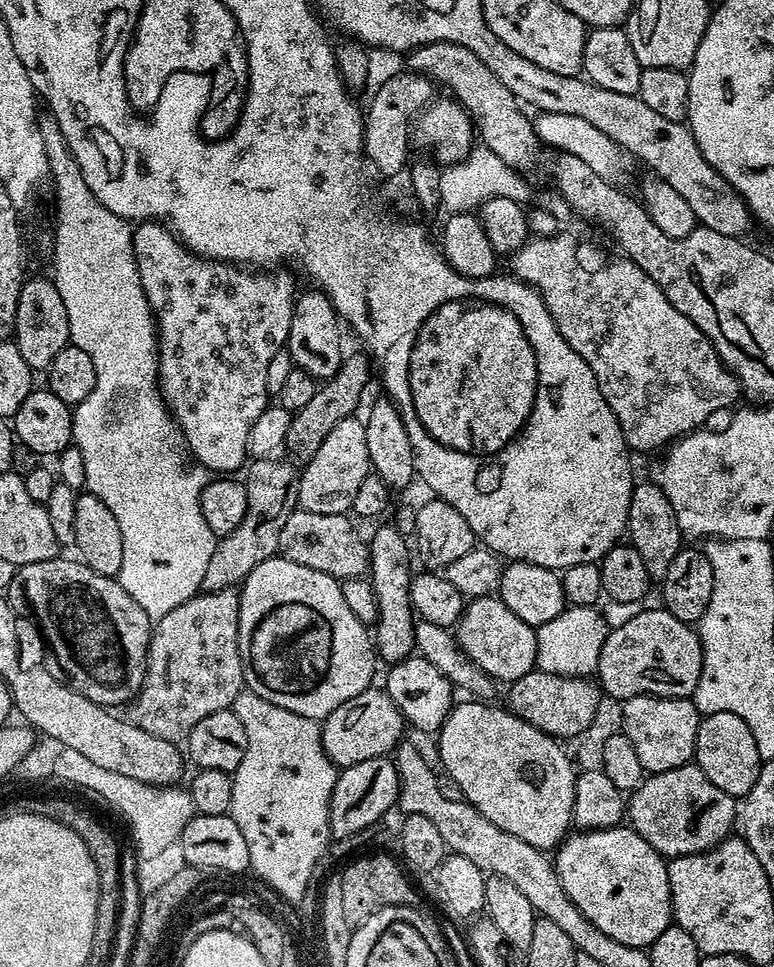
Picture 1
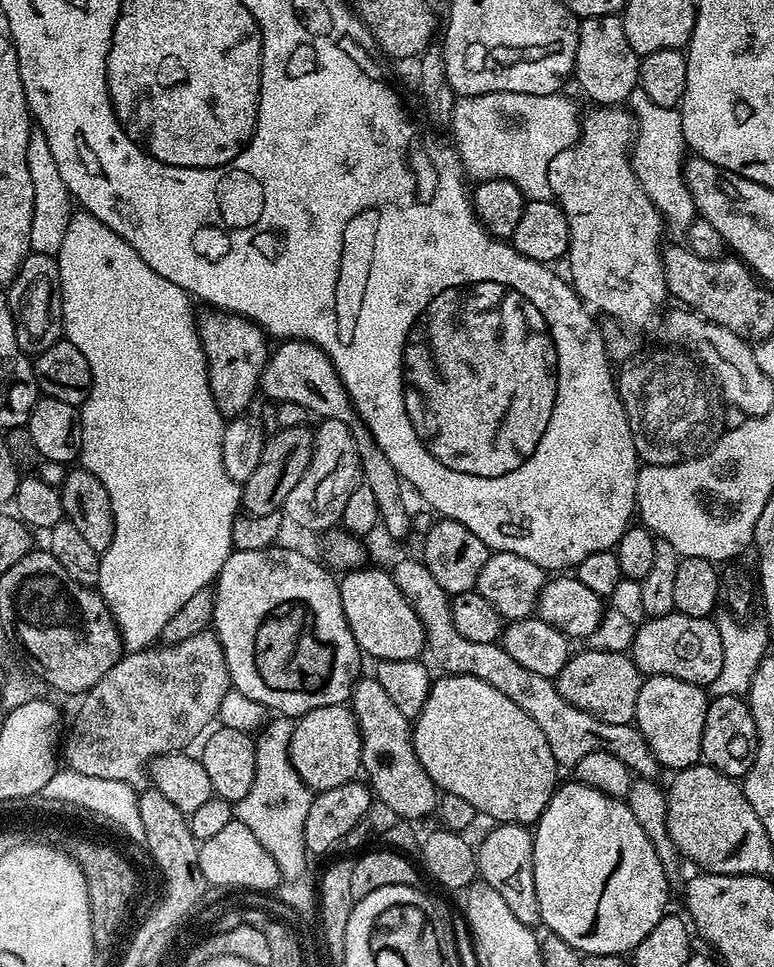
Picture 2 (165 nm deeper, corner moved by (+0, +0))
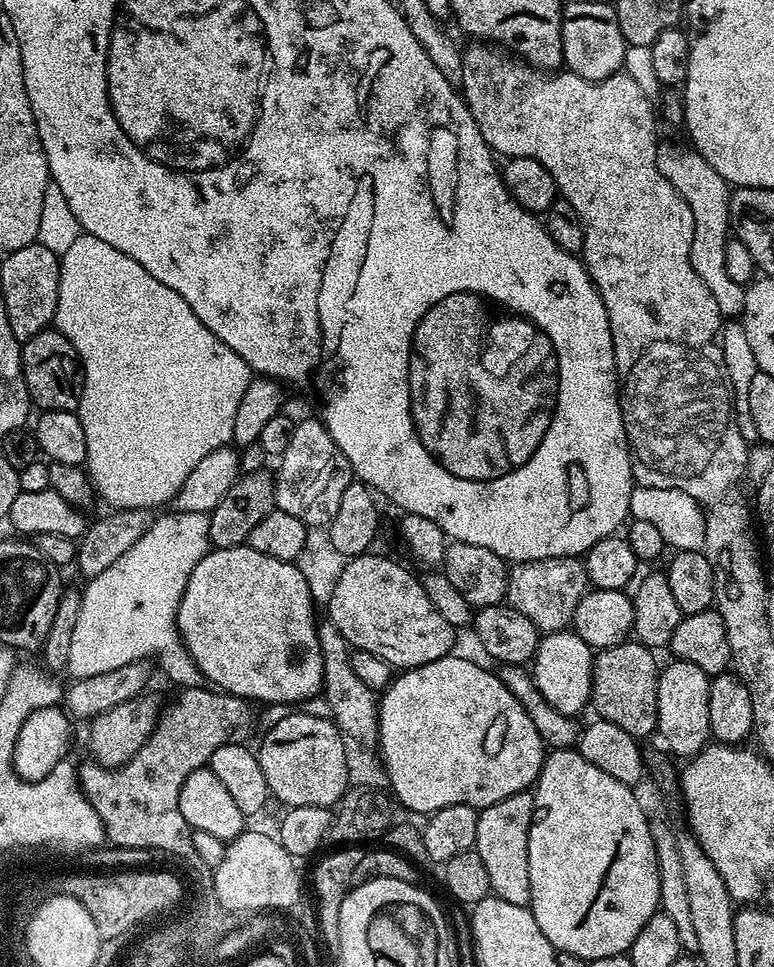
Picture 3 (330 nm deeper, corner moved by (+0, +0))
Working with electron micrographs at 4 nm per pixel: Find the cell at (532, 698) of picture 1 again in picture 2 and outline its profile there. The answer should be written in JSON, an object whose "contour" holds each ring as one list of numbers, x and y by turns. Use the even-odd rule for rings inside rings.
{"contour":[[585,647,584,652,569,655,568,664,555,676,558,694,578,710,585,711,606,723,631,724,638,710,638,690,645,677,632,661,631,655]]}

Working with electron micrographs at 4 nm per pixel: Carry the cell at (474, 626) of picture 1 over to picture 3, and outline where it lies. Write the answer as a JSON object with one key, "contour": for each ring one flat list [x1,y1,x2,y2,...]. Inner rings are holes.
{"contour":[[575,630,541,635,540,644,530,661,530,673,546,702,566,716,579,717,579,712,589,707,592,699,593,655,593,648,582,642]]}

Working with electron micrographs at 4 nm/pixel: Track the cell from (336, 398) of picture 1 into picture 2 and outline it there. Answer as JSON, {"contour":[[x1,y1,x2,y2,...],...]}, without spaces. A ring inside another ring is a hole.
{"contour":[[308,424,277,428,265,439,262,462,258,462,254,474,246,478,240,493,240,503,247,515,265,516,283,509,290,490,298,486,302,474,306,474,306,466,310,466,313,439,314,432]]}

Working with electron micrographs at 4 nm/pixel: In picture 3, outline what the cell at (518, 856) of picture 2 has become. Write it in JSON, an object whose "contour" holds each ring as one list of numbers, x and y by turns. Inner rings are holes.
{"contour":[[526,791,510,794,510,798,502,798,502,802,494,802,494,806,481,808,478,812,478,834,474,851,486,865,486,875,490,877,492,887,491,895,506,902,514,902,514,906,528,906,532,902,528,847,533,810,532,792]]}

